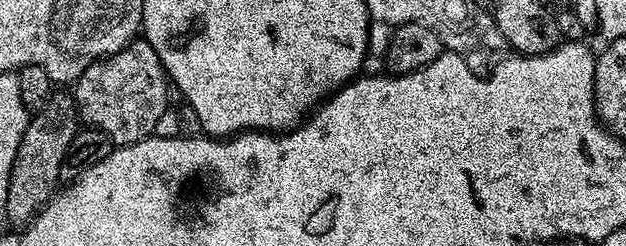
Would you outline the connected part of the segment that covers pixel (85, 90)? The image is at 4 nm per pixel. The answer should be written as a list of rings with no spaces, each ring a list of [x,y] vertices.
[[[136,38],[103,60],[94,60],[73,84],[75,107],[84,125],[100,128],[112,145],[145,140],[156,131],[167,112],[169,77],[157,50],[148,40]]]

